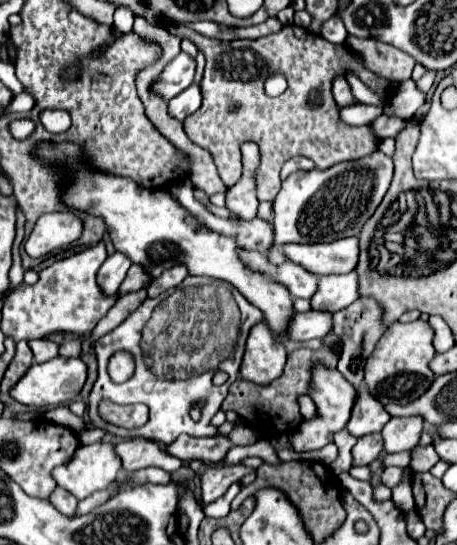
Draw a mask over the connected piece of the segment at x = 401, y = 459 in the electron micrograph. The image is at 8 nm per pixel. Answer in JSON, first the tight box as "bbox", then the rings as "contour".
{"bbox":[383,450,412,468],"contour":[[[412,450],[387,454],[383,458],[383,466],[399,466],[405,468],[409,466]]]}

